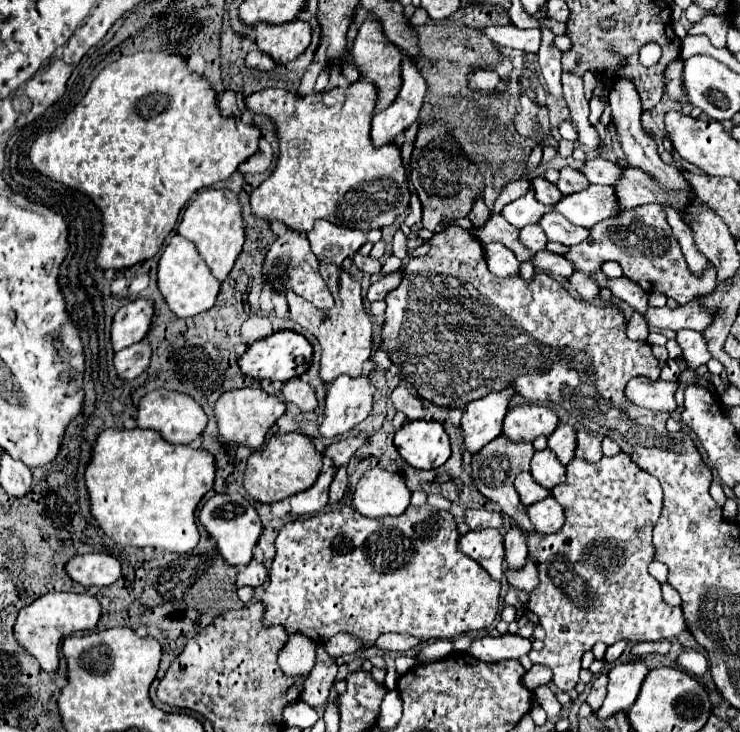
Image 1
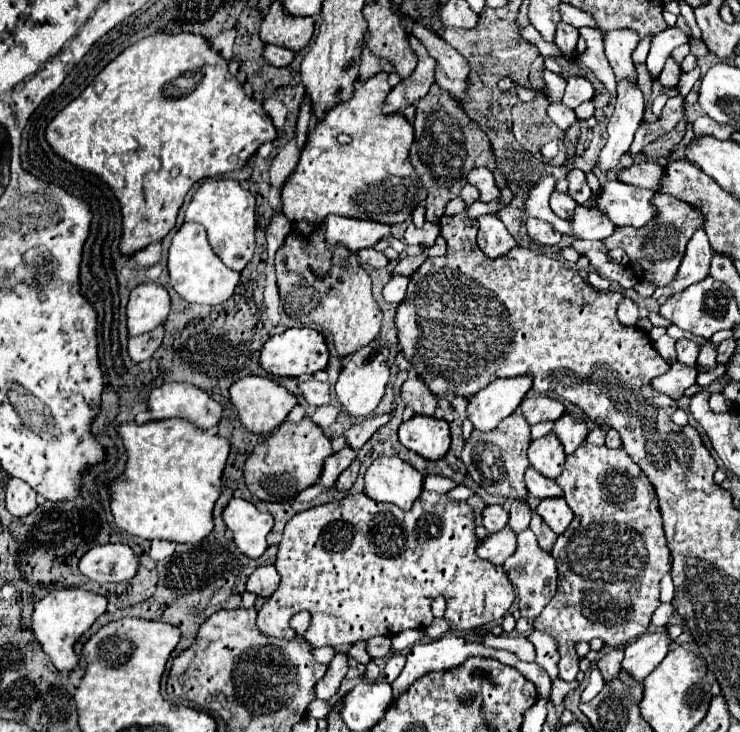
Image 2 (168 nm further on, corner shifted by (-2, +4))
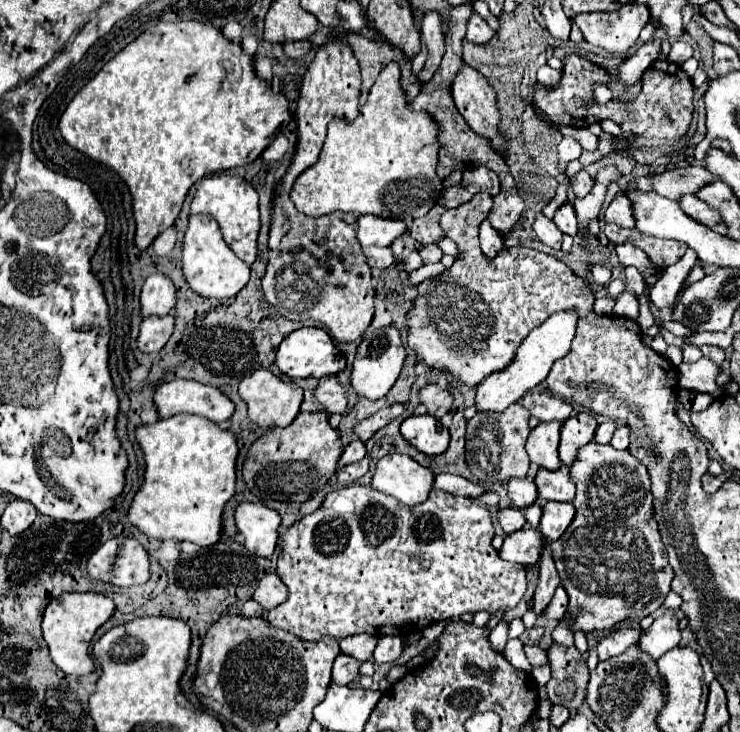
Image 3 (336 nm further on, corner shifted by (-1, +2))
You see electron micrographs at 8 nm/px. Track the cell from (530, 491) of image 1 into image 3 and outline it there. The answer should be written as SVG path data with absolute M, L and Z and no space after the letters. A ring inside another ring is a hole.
M561 465L557 471L539 469L535 483L539 489L539 499L543 501L573 501L575 497L575 485L569 477L567 465ZM541 495L547 495L547 497L541 497Z

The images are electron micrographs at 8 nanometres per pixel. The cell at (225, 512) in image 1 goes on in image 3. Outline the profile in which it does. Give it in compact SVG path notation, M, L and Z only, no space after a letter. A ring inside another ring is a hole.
M241 503L235 511L239 533L245 537L245 549L259 557L271 557L277 547L277 529L281 517L275 509L261 503Z

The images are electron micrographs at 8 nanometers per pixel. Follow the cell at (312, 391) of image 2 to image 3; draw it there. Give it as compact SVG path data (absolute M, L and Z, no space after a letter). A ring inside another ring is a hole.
M335 375L329 379L323 379L323 383L315 391L315 397L317 397L317 401L321 401L321 405L327 413L343 413L347 407L345 387L337 381Z

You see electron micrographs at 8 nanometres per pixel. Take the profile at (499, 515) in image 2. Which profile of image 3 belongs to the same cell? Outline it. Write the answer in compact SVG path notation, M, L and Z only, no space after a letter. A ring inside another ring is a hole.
M515 507L501 509L499 511L499 523L501 523L505 533L515 533L515 531L519 531L519 529L523 529L527 525L523 511L515 509Z

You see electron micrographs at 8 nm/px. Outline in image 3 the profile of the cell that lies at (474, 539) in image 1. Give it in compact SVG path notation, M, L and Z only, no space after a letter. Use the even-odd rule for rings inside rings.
M519 529L517 533L511 533L505 539L499 555L511 563L537 565L543 551L545 551L543 535L537 529Z

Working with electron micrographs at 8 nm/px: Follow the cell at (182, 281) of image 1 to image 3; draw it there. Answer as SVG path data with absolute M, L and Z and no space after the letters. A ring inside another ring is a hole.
M191 215L189 227L183 239L183 273L189 287L203 297L233 297L237 295L249 281L251 267L245 265L237 255L229 249L225 239L221 237L217 221L209 215Z

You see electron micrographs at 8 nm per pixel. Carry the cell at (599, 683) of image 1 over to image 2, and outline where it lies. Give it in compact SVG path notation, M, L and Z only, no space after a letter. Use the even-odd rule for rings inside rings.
M622 647L620 649L608 649L606 655L596 663L600 673L602 673L604 683L610 683L610 681L614 681L618 677L620 661L622 661Z

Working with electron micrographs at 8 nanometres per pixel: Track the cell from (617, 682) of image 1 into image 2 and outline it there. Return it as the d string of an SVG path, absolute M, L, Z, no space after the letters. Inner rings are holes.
M644 633L634 643L624 647L622 669L634 677L634 681L642 683L666 657L668 645L670 641L664 633Z

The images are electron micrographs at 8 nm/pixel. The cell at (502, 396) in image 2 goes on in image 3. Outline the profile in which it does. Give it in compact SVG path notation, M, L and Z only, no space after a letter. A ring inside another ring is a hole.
M569 309L569 311L553 313L547 321L543 321L539 327L535 327L535 329L525 337L525 341L517 347L511 365L507 365L507 367L501 369L499 373L491 373L491 375L485 377L485 381L477 387L477 401L475 401L477 409L479 409L479 411L499 413L499 411L507 409L511 403L517 403L527 391L531 391L537 383L541 383L541 381L549 375L553 363L569 353L571 341L573 341L573 337L575 337L577 319L579 319L579 315L575 313L575 309Z

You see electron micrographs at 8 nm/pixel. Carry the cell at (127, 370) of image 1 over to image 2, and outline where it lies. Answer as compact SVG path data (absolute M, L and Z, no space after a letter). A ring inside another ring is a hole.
M156 327L150 333L138 335L138 337L130 337L128 339L128 355L134 363L144 363L152 357L152 353L158 349L158 345L162 343L164 337L164 327Z

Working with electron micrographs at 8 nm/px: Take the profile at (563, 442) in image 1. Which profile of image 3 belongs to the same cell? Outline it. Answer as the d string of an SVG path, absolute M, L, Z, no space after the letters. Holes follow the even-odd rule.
M577 413L569 417L561 427L561 443L559 443L559 457L565 465L573 463L577 457L577 449L587 445L597 429L597 419L591 413Z

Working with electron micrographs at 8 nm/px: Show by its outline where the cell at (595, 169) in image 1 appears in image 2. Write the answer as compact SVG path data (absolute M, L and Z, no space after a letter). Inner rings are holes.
M634 163L622 171L618 171L616 179L622 181L622 183L630 183L634 187L644 187L644 189L654 189L660 181L664 173L664 167L660 165L654 165L654 163Z

